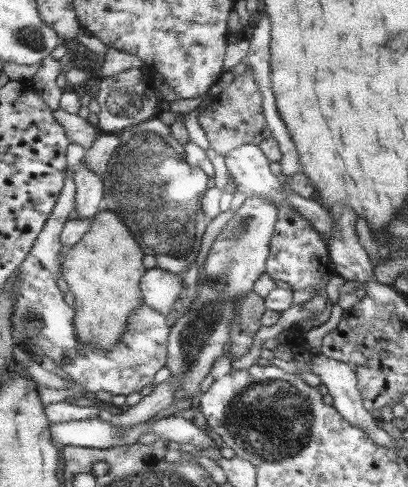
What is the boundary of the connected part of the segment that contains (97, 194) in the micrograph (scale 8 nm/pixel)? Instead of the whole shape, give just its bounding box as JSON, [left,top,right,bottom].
[73,161,103,220]

